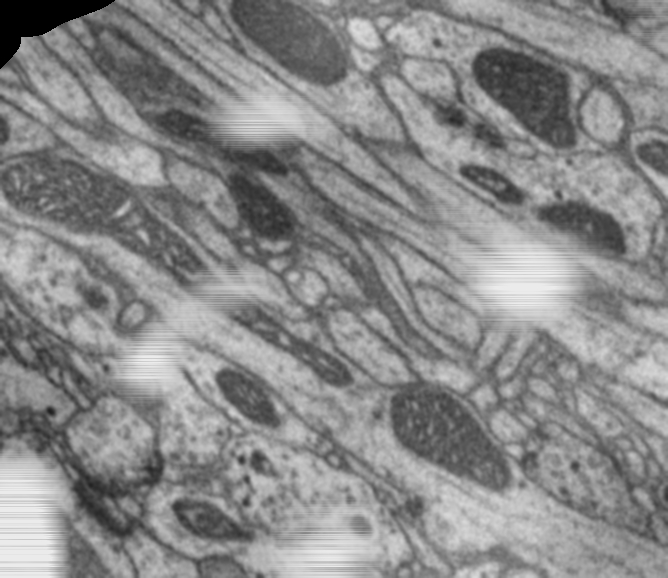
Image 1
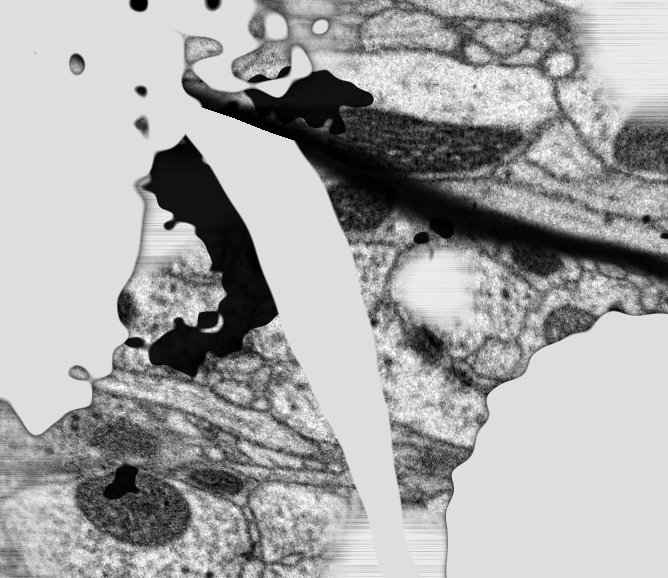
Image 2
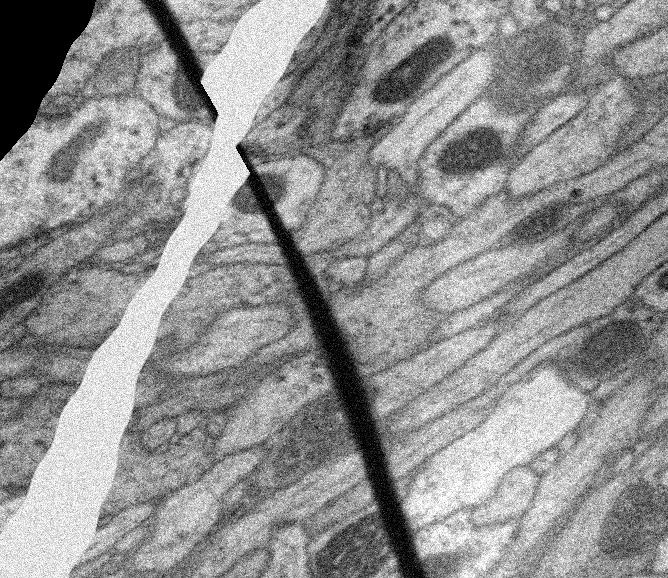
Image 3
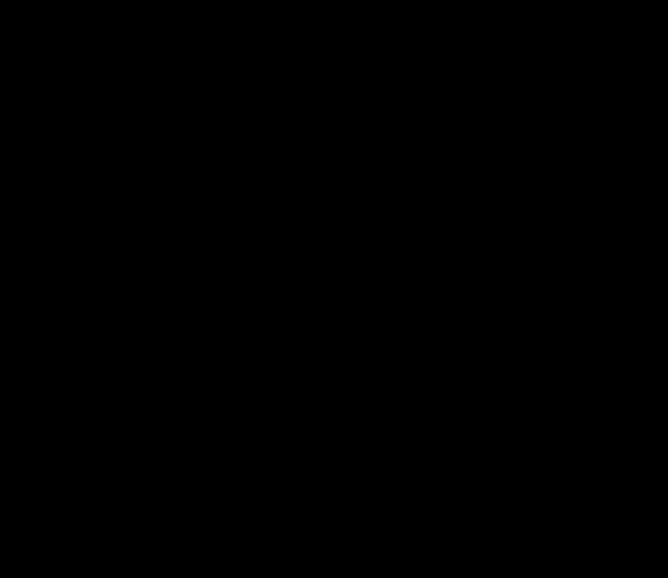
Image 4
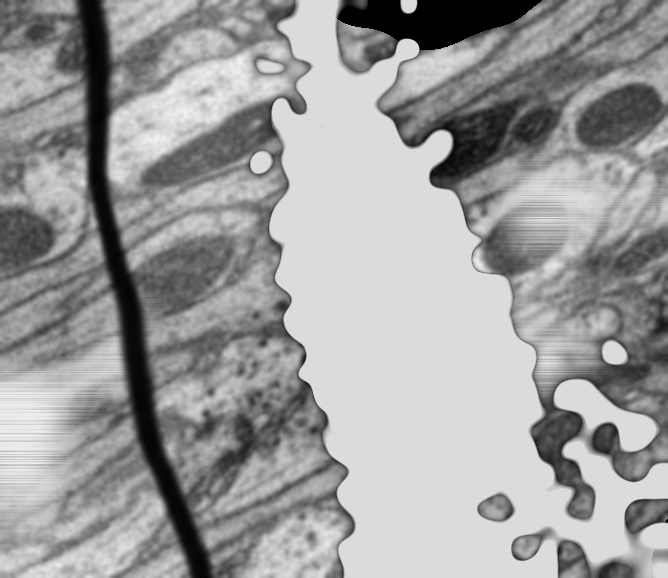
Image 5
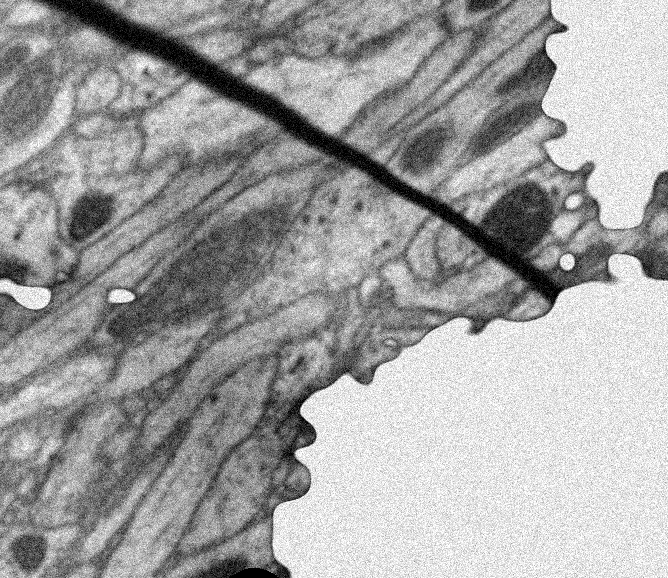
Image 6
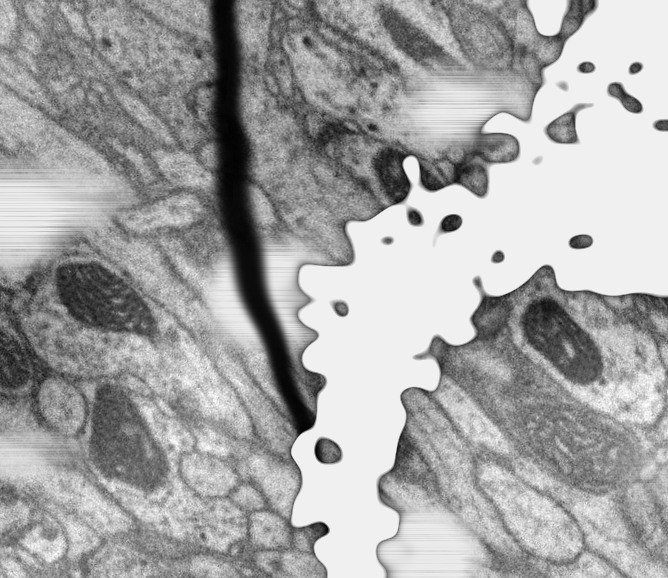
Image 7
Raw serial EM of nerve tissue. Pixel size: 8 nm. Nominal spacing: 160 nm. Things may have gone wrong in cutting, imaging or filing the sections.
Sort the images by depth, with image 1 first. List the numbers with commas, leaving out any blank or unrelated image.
1, 7, 3, 6, 5, 2

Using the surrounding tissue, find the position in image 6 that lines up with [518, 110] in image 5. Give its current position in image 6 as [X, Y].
[500, 95]

